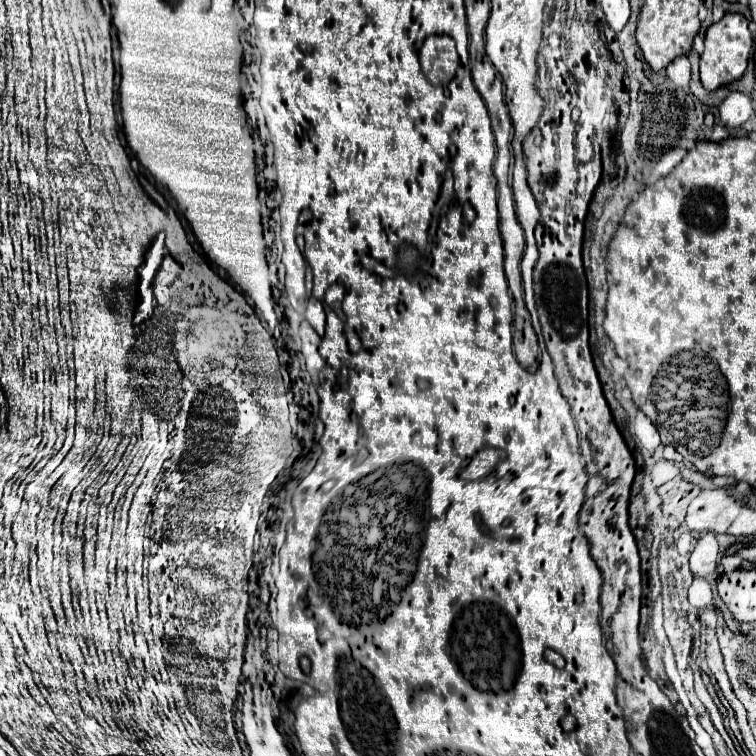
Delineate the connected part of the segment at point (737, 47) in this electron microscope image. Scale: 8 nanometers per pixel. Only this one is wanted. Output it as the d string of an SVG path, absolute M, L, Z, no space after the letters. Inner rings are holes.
M728 12L720 22L712 24L706 30L704 42L706 42L706 48L700 56L700 80L706 90L716 90L724 84L730 84L746 72L754 40L752 40L752 34L748 28L748 20L742 14Z

